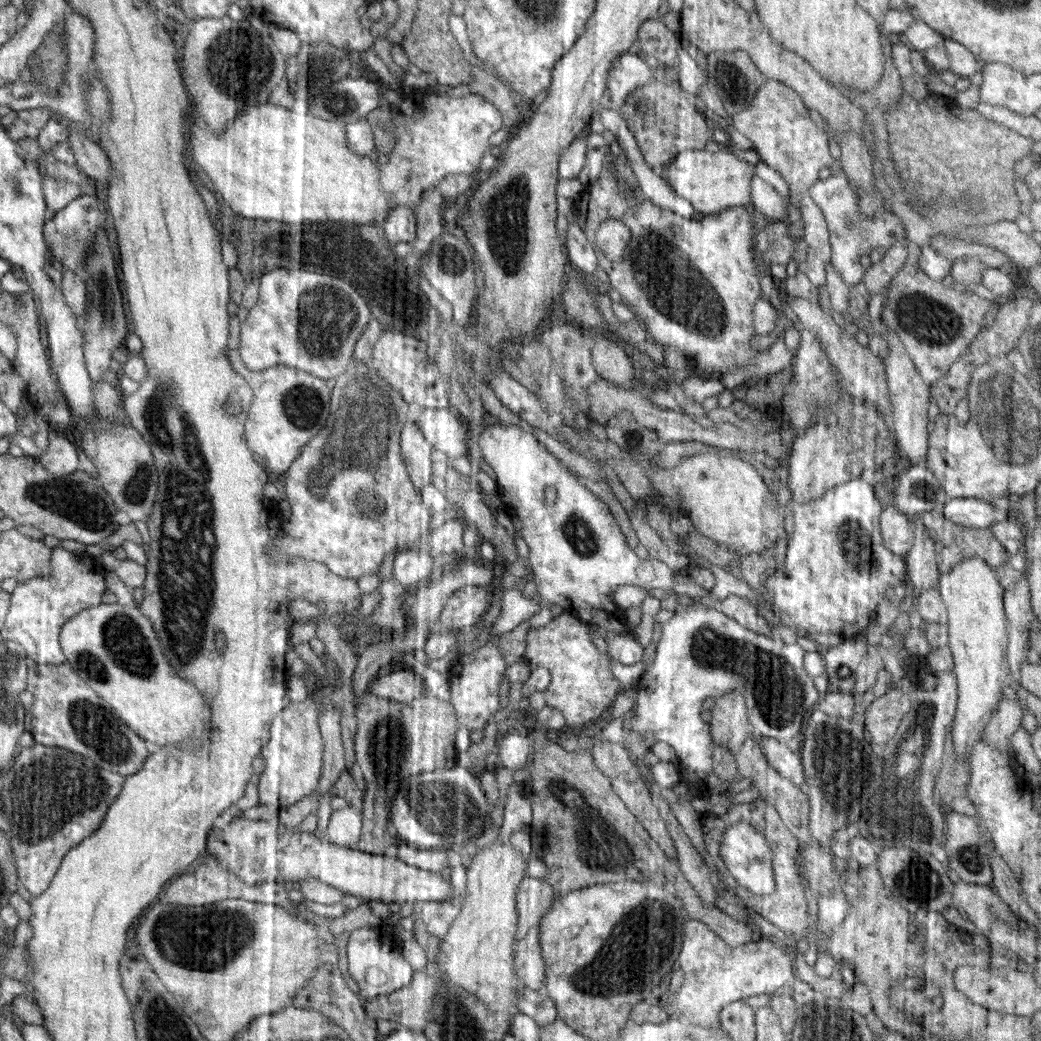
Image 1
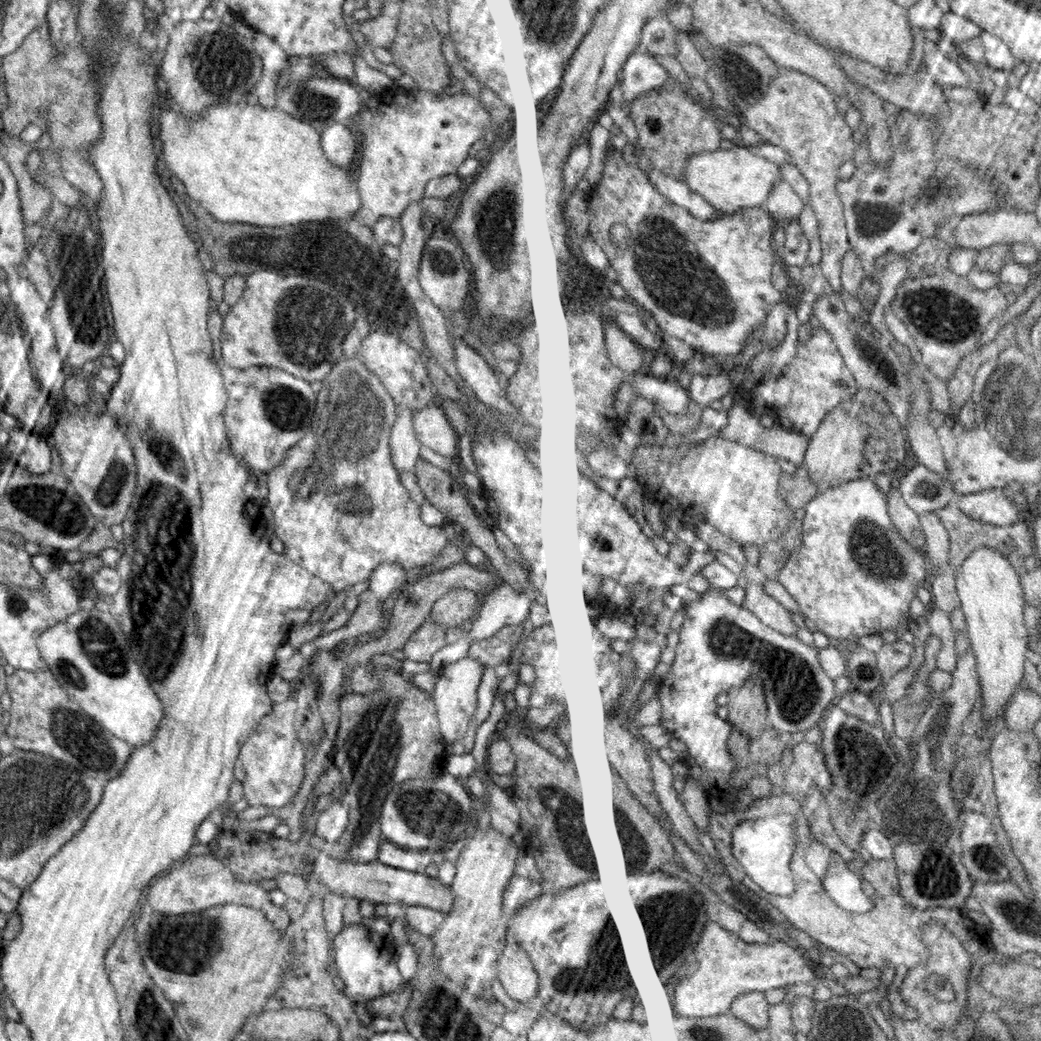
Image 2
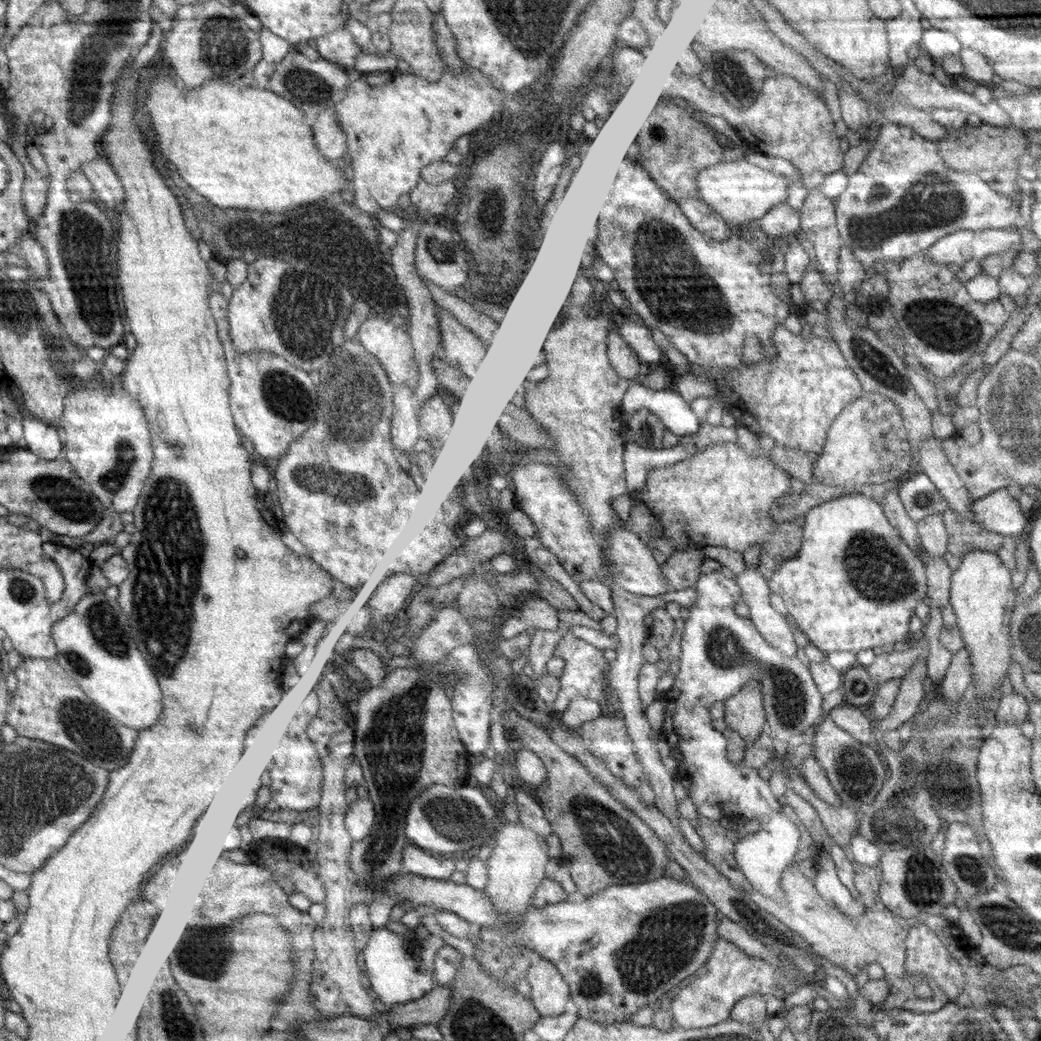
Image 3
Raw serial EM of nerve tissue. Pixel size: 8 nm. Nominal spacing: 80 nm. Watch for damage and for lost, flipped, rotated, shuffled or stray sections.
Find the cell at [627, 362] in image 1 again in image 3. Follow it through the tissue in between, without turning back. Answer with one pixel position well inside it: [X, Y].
[626, 364]

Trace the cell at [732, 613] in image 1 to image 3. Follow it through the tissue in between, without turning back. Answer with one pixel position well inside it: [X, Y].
[756, 593]

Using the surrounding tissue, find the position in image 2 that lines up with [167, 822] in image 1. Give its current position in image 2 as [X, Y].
[151, 825]

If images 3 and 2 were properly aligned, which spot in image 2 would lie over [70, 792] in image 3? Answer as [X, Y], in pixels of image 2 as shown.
[66, 803]

